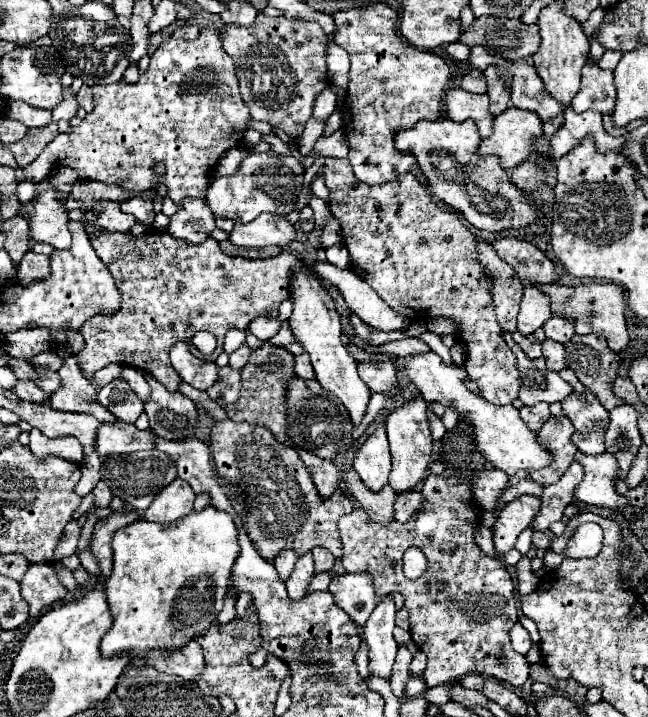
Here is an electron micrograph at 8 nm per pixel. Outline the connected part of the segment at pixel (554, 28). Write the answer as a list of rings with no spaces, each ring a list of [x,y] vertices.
[[[560,2],[550,4],[540,12],[538,26],[540,26],[542,44],[540,44],[538,52],[532,56],[534,68],[544,82],[544,92],[548,92],[556,102],[560,102],[560,104],[564,104],[564,108],[568,108],[572,98],[580,90],[580,70],[586,64],[586,54],[588,54],[590,42],[588,42],[586,34],[582,32],[582,26],[576,24],[574,18],[562,14]]]

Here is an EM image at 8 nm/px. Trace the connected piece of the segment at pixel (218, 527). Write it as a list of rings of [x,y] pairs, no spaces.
[[[208,504],[200,512],[190,512],[188,516],[184,516],[184,520],[178,520],[176,524],[154,524],[154,522],[148,522],[148,520],[134,522],[134,524],[126,526],[120,532],[114,534],[112,548],[114,548],[114,570],[112,570],[112,576],[106,580],[106,596],[108,596],[108,604],[110,604],[112,616],[114,616],[114,624],[106,632],[106,636],[102,638],[102,654],[104,656],[114,656],[114,654],[130,652],[132,658],[142,658],[144,652],[154,648],[154,646],[162,646],[166,650],[178,650],[180,646],[184,646],[190,640],[194,640],[198,632],[206,630],[218,618],[218,614],[222,610],[222,600],[226,596],[226,590],[232,586],[232,566],[236,562],[236,556],[240,554],[238,528],[236,528],[232,516],[222,512],[222,510],[216,510],[212,504]]]

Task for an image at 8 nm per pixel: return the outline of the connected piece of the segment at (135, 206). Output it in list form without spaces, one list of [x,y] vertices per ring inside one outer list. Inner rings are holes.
[[[150,188],[144,196],[132,198],[132,200],[128,200],[128,202],[122,202],[122,204],[120,204],[120,206],[122,206],[122,212],[134,214],[138,222],[142,222],[142,224],[146,224],[146,226],[150,228],[152,222],[154,222],[154,216],[156,216],[154,210],[152,210],[152,198],[154,198],[154,196],[156,196],[156,190]]]

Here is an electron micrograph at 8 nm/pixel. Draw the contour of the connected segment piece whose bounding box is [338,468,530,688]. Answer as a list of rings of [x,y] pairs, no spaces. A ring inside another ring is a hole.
[[[446,468],[444,474],[434,476],[430,474],[422,482],[422,508],[408,520],[406,524],[376,524],[362,508],[356,508],[354,512],[342,516],[338,520],[340,538],[342,538],[342,564],[346,572],[364,572],[368,570],[374,578],[376,592],[400,592],[404,596],[404,604],[410,610],[410,634],[416,646],[428,656],[428,666],[422,674],[428,688],[454,682],[466,674],[478,674],[478,676],[490,676],[502,682],[508,682],[512,686],[522,686],[528,678],[530,664],[528,660],[514,652],[510,646],[510,628],[518,622],[518,608],[516,608],[516,588],[512,582],[512,576],[506,568],[506,564],[500,558],[486,556],[476,544],[474,544],[474,532],[476,526],[472,522],[480,522],[478,504],[472,496],[470,482],[448,486],[446,478],[450,474],[456,474],[460,470]],[[414,546],[420,548],[428,560],[426,572],[416,578],[408,580],[402,572],[402,556],[404,552]]]

